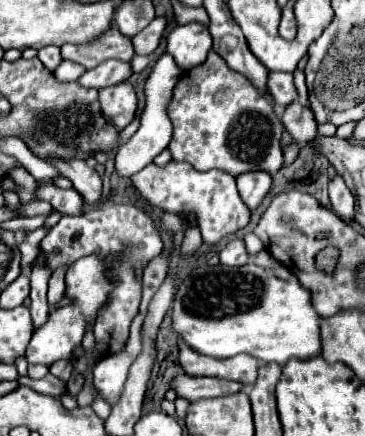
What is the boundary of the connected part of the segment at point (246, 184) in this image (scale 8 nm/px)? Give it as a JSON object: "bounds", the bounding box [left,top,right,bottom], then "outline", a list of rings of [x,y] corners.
{"bounds":[236,171,272,209],"outline":[[[246,171],[236,177],[236,183],[244,203],[248,203],[250,209],[256,209],[268,193],[272,177],[266,171]]]}

